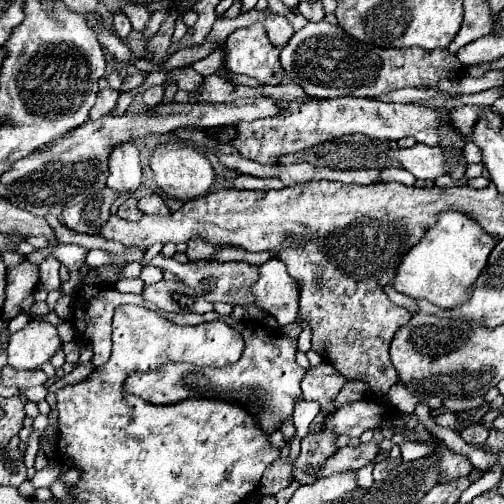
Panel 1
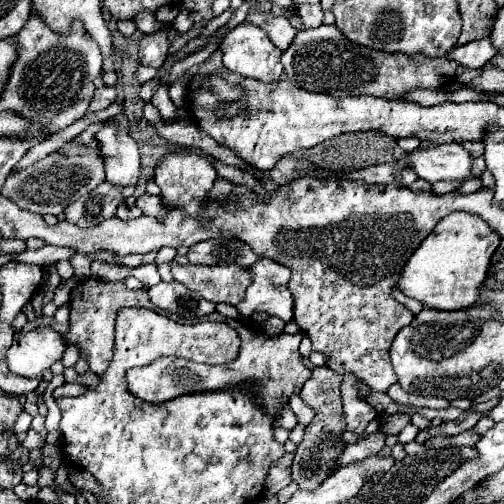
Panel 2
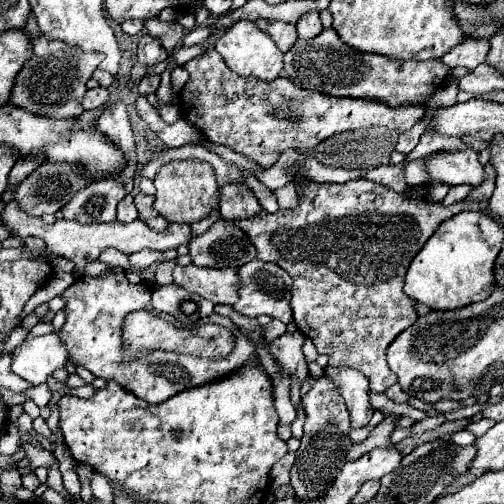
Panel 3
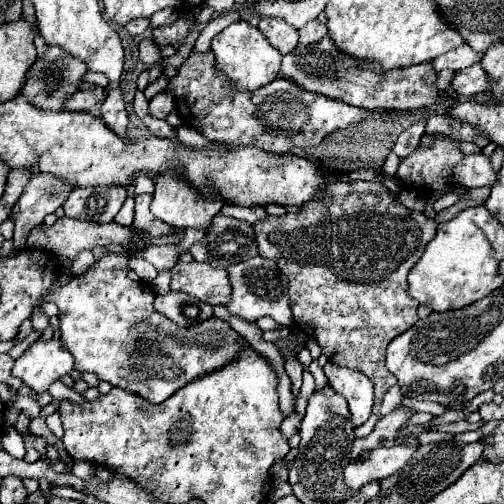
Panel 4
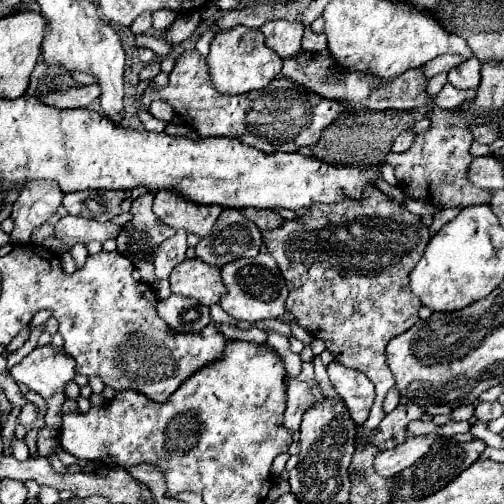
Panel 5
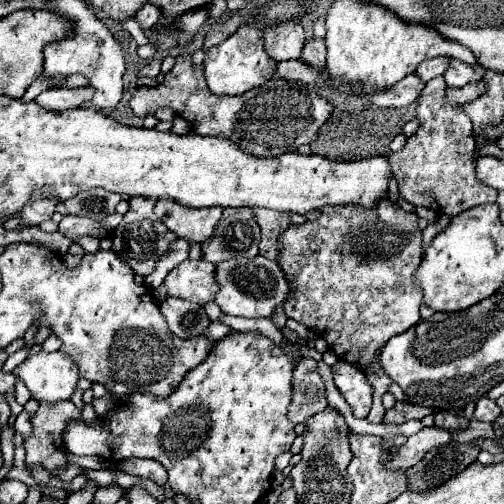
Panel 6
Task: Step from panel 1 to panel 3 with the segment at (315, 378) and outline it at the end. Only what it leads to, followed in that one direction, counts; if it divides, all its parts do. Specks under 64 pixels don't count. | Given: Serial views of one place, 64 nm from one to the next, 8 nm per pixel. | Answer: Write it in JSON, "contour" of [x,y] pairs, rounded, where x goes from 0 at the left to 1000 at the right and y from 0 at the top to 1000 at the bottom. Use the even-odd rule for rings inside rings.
{"contour":[[[647,746],[631,750],[619,766],[619,774],[599,790],[603,813],[607,813],[607,837],[603,837],[603,865],[599,881],[587,897],[583,925],[575,933],[575,960],[595,992],[627,992],[651,976],[663,948],[671,944],[675,929],[687,921],[690,889],[698,885],[694,873],[694,821],[687,813],[683,790]]]}

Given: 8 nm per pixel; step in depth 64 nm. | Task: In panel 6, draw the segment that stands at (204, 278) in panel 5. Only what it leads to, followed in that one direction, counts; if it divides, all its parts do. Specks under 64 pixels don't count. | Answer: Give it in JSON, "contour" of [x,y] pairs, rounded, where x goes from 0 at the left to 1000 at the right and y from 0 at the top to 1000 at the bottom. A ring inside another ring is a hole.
{"contour":[[[365,516],[333,540],[321,563],[333,575],[333,587],[389,603],[409,603],[425,595],[433,579],[425,556],[425,524],[409,516]]]}

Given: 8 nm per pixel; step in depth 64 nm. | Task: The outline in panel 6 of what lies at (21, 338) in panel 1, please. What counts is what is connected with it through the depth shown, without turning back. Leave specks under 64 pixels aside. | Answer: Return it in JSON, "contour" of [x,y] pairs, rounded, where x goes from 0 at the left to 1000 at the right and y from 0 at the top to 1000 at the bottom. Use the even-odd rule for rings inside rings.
{"contour":[[[71,698],[28,730],[28,746],[44,750],[67,794],[115,798],[143,790],[153,770],[155,730],[123,698]]]}

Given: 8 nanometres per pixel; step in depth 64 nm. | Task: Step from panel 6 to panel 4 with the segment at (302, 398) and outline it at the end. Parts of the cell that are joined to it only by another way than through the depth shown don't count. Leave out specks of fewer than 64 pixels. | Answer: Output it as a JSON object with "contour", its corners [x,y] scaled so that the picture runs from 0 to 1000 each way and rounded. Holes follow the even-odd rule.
{"contour":[[[579,817],[575,825],[567,825],[560,845],[556,845],[556,853],[563,857],[567,869],[579,869],[591,857],[591,849],[595,849],[595,825],[591,825],[591,817]]]}

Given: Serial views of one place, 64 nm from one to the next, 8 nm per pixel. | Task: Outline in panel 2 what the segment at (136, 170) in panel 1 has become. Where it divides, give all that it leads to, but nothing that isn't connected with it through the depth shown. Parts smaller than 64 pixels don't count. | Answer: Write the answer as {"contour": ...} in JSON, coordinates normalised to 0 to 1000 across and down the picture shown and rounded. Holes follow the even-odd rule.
{"contour":[[[246,222],[210,238],[194,258],[202,306],[210,310],[210,357],[234,369],[270,365],[278,345],[274,286],[258,266],[258,242]]]}

